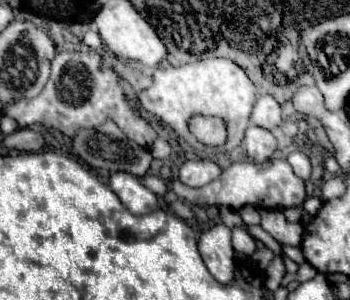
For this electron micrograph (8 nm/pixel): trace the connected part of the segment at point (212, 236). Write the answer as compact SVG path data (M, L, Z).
M214 224L204 230L198 240L198 250L210 274L222 282L232 282L234 276L234 250L230 242L230 228L224 224Z

